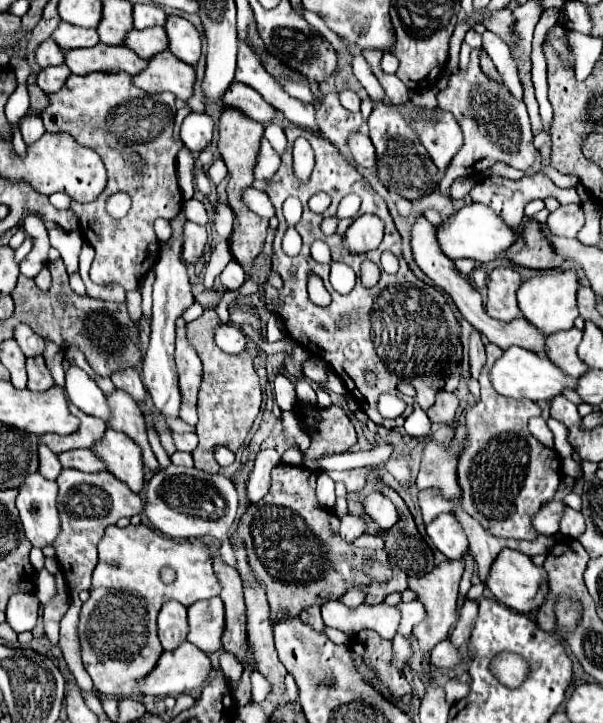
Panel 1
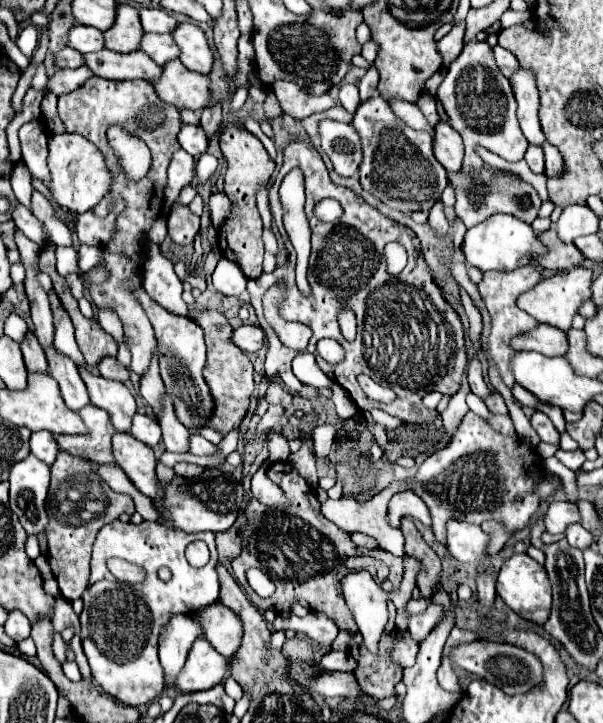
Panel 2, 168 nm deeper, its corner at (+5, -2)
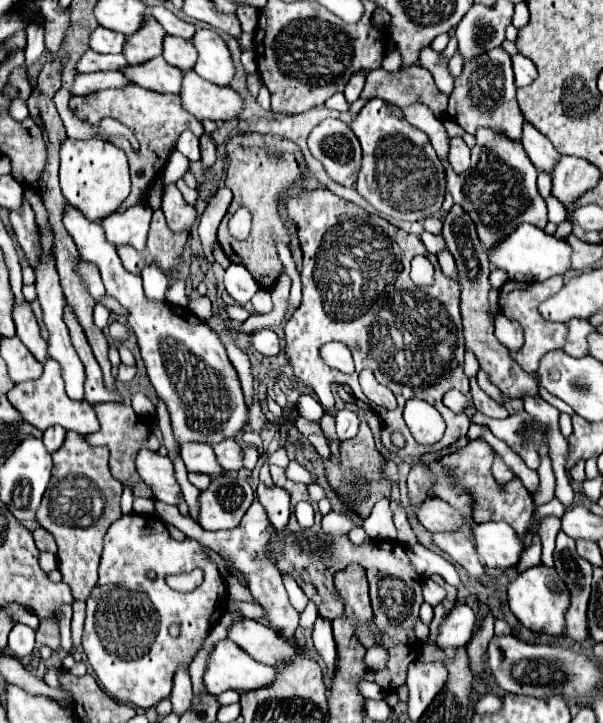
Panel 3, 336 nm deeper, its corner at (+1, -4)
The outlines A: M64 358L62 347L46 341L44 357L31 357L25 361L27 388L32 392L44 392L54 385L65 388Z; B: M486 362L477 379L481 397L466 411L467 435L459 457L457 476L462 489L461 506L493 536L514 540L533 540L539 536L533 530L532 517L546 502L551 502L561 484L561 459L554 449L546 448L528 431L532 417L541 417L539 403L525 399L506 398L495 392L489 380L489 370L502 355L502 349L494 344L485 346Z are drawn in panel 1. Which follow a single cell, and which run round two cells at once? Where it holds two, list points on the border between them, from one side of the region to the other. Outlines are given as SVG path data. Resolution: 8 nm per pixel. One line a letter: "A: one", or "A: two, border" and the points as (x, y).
A: two, border (44, 357), (45, 366), (55, 384)
B: one

